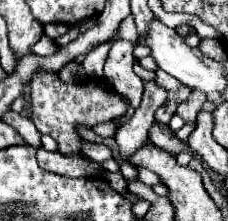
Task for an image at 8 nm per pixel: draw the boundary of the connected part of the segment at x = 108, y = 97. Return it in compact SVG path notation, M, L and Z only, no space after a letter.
M37 72L31 81L32 105L30 118L34 120L40 134L50 134L58 142L58 150L62 154L76 154L80 150L80 136L74 132L76 124L96 126L100 122L114 120L128 110L128 102L118 94L108 92L96 82L74 82L64 84L58 74Z

